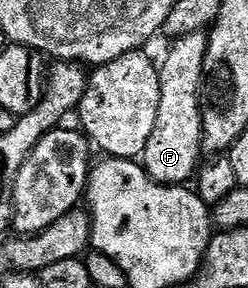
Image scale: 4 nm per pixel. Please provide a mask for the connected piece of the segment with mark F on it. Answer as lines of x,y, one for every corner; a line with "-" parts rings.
205,32
187,34
182,40
172,41
173,49
166,54
165,61
160,61
159,110
143,155
145,172
157,184
188,185
202,163
201,75
208,46
209,38

